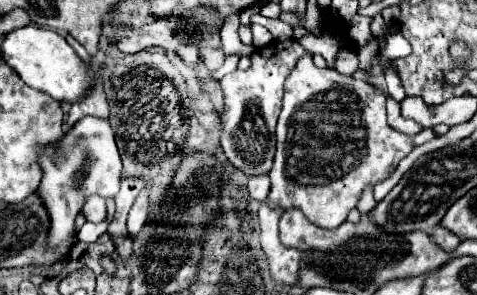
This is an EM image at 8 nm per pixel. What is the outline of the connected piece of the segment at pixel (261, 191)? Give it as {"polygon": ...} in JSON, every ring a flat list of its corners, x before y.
{"polygon":[[252,176,248,180,248,194,254,200,264,200,270,192,270,178,268,176]]}

